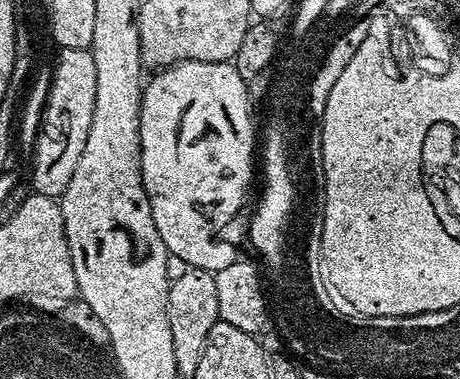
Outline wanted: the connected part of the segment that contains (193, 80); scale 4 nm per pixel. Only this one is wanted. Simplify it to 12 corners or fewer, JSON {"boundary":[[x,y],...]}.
{"boundary":[[185,60],[141,94],[155,230],[191,268],[253,180],[253,112],[232,63]]}

